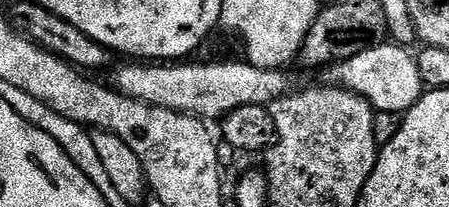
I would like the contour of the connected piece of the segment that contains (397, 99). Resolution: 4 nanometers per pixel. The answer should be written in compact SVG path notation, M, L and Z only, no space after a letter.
M392 41L378 43L375 47L343 60L335 68L335 82L361 95L376 111L389 111L394 114L409 111L420 100L426 88L422 73L418 73L416 55L408 51L411 50L407 46L397 45Z

